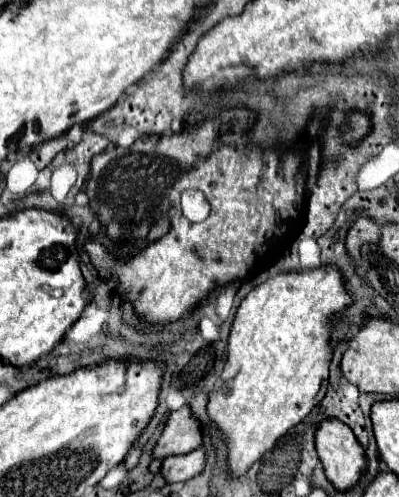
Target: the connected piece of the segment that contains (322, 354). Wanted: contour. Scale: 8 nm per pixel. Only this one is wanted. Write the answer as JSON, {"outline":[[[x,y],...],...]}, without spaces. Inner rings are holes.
{"outline":[[[324,267],[324,269],[312,269],[312,271],[302,269],[298,273],[276,275],[276,277],[268,279],[266,283],[258,285],[254,291],[250,291],[246,299],[242,299],[242,303],[240,303],[240,307],[236,311],[234,323],[232,323],[232,329],[230,329],[226,363],[224,363],[222,375],[218,377],[218,381],[214,385],[214,391],[208,397],[208,407],[206,407],[210,421],[214,421],[218,425],[218,429],[222,431],[224,441],[226,441],[226,477],[228,477],[228,481],[236,481],[236,479],[244,477],[250,471],[250,467],[256,461],[260,461],[262,455],[266,455],[268,451],[274,449],[278,439],[282,439],[292,427],[296,427],[314,409],[314,405],[318,405],[324,399],[326,389],[328,389],[328,365],[330,365],[330,345],[328,345],[328,341],[330,341],[330,317],[334,313],[340,313],[350,303],[352,303],[352,299],[346,293],[344,283],[342,283],[342,275],[340,275],[340,271],[336,267]]]}

